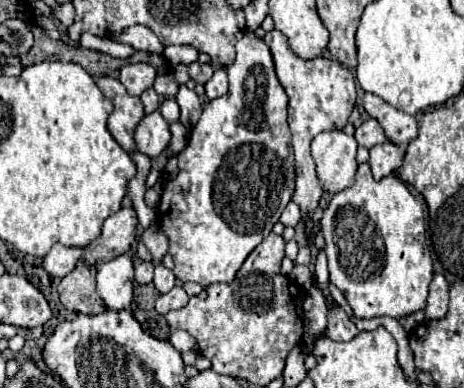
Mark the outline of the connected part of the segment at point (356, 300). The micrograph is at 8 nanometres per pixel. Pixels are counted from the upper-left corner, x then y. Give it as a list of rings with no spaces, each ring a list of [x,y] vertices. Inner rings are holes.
[[[369,163],[357,167],[355,185],[333,195],[327,205],[321,231],[325,237],[325,251],[329,259],[329,279],[337,289],[343,291],[347,303],[353,309],[353,317],[371,319],[371,317],[405,317],[415,311],[421,311],[427,303],[427,287],[433,279],[431,253],[425,245],[425,215],[423,205],[411,195],[407,185],[399,177],[373,179]]]

